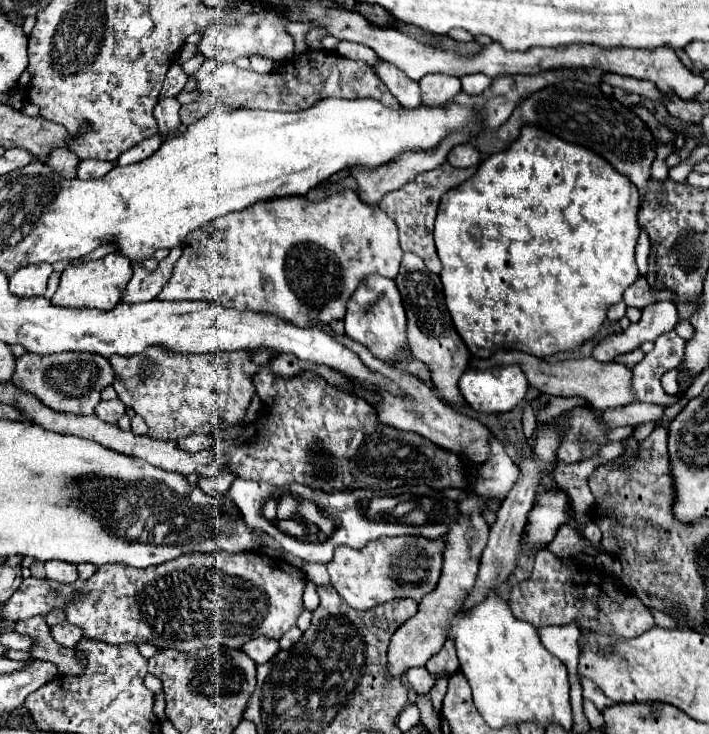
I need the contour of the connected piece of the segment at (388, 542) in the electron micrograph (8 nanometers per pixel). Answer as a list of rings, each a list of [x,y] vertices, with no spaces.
[[[379,537],[361,549],[337,547],[335,557],[327,563],[331,575],[331,585],[335,591],[359,611],[371,609],[395,597],[417,599],[417,603],[437,587],[441,567],[443,567],[443,547],[445,539],[425,539],[425,537]]]

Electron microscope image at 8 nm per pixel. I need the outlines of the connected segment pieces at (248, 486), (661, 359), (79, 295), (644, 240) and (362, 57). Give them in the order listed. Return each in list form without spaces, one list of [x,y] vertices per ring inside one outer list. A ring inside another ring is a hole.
[[[237,477],[237,479],[233,481],[233,485],[229,487],[227,495],[237,503],[239,511],[241,511],[241,515],[243,515],[243,519],[245,519],[245,523],[247,523],[249,527],[253,527],[253,529],[263,529],[265,533],[269,531],[269,535],[271,535],[271,529],[267,529],[265,525],[257,525],[257,523],[255,523],[255,511],[261,511],[261,505],[267,501],[267,483],[265,483],[265,481],[247,481],[247,479],[239,479],[239,477]]]
[[[675,331],[663,333],[655,341],[655,349],[645,355],[641,363],[633,367],[631,387],[635,387],[635,401],[641,403],[659,403],[659,405],[673,405],[677,397],[667,395],[661,386],[661,375],[669,369],[679,367],[683,359],[685,339],[681,339]]]
[[[119,253],[105,255],[97,261],[85,261],[79,265],[71,265],[61,273],[61,283],[59,283],[57,293],[51,299],[51,305],[75,307],[75,309],[91,307],[91,309],[111,311],[111,307],[115,307],[119,303],[121,293],[127,287],[131,275],[133,275],[133,269],[131,269],[129,259]]]
[[[641,231],[641,237],[637,241],[637,267],[641,277],[647,277],[649,273],[649,237],[645,231]]]
[[[341,41],[337,45],[337,53],[347,57],[347,59],[357,59],[357,61],[363,61],[367,65],[375,65],[379,63],[379,55],[375,55],[369,47],[363,47],[361,43],[351,43],[351,41]]]

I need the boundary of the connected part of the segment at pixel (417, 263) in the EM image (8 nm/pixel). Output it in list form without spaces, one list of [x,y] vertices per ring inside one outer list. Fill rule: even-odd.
[[[405,253],[401,271],[399,271],[395,283],[399,287],[399,293],[403,295],[403,307],[407,311],[407,339],[411,343],[411,355],[415,355],[415,359],[423,361],[429,367],[435,389],[439,391],[439,395],[443,399],[447,399],[451,405],[463,403],[457,381],[463,375],[463,371],[467,369],[469,351],[467,351],[463,339],[459,337],[459,333],[455,331],[453,319],[447,311],[441,279],[437,275],[433,275],[425,267],[423,259],[419,259],[415,253]]]

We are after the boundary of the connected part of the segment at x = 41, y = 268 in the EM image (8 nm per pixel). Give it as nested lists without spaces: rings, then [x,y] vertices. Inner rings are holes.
[[[47,263],[27,265],[9,277],[9,291],[17,297],[43,297],[51,271]]]

